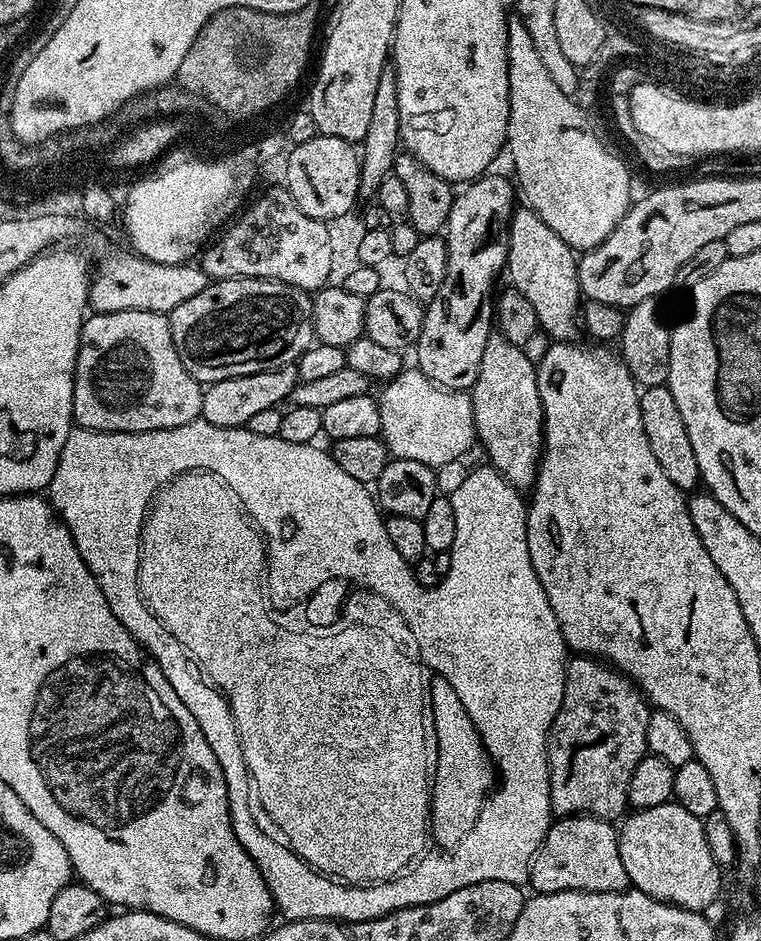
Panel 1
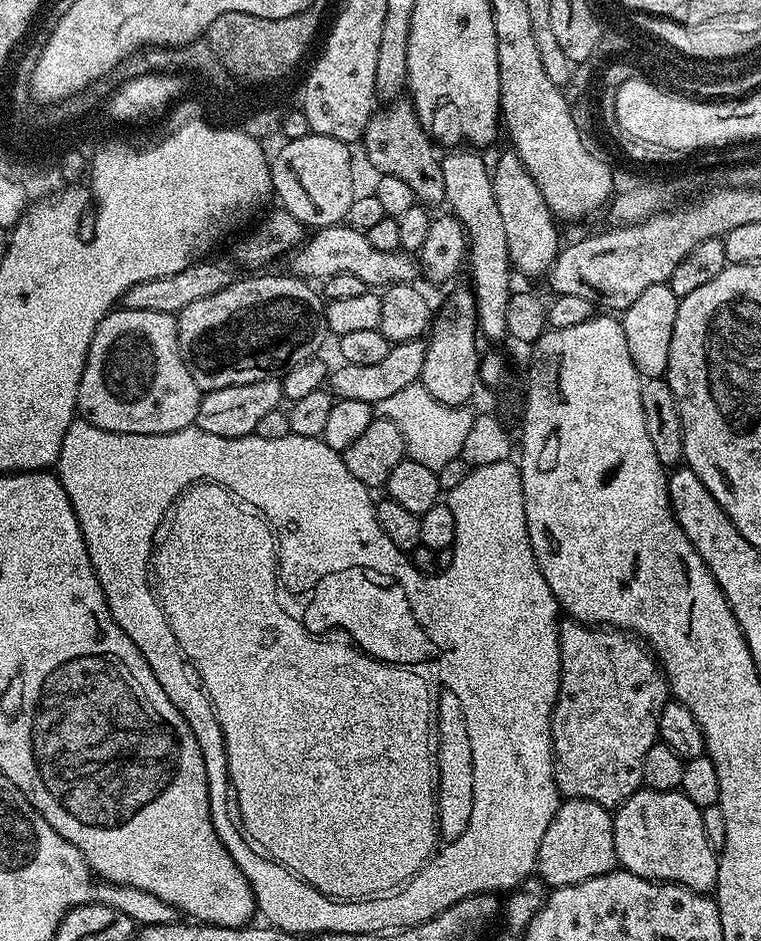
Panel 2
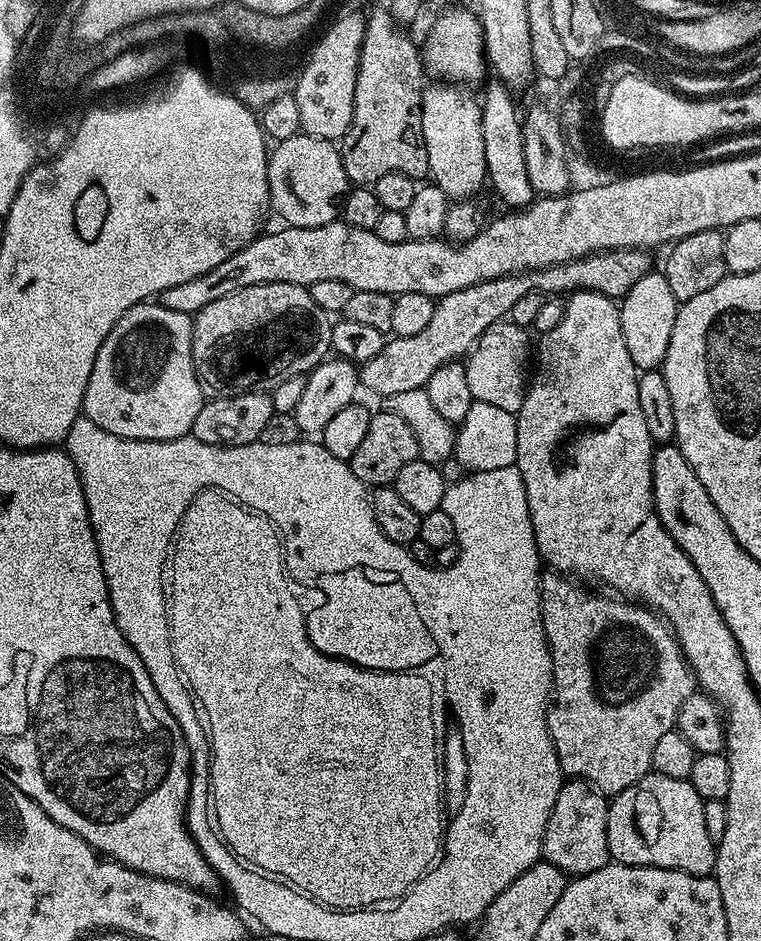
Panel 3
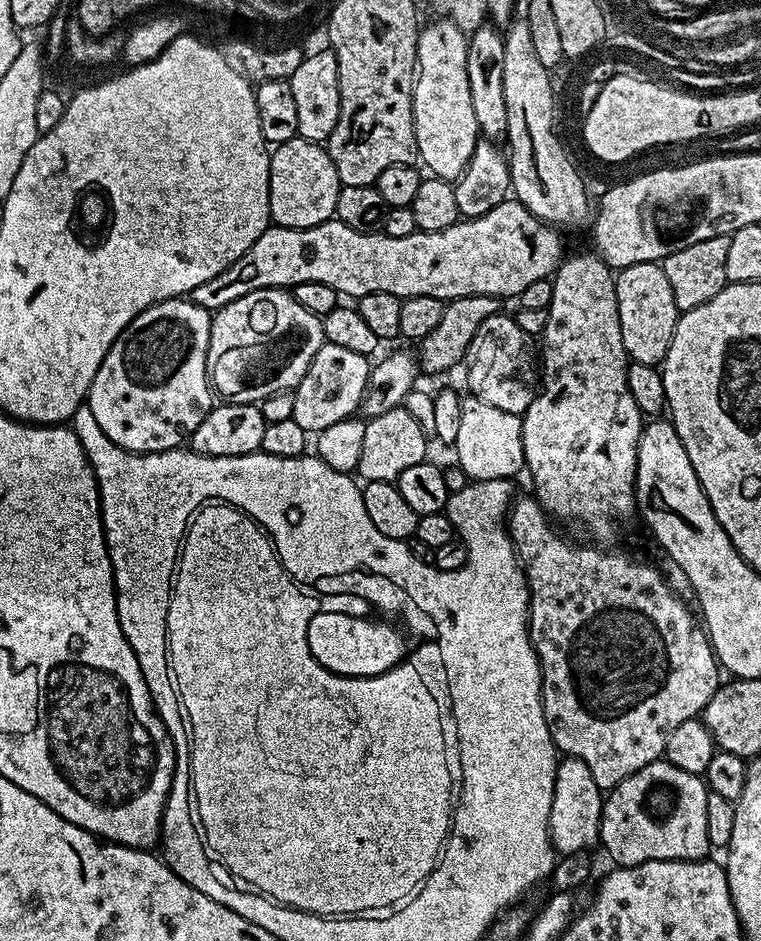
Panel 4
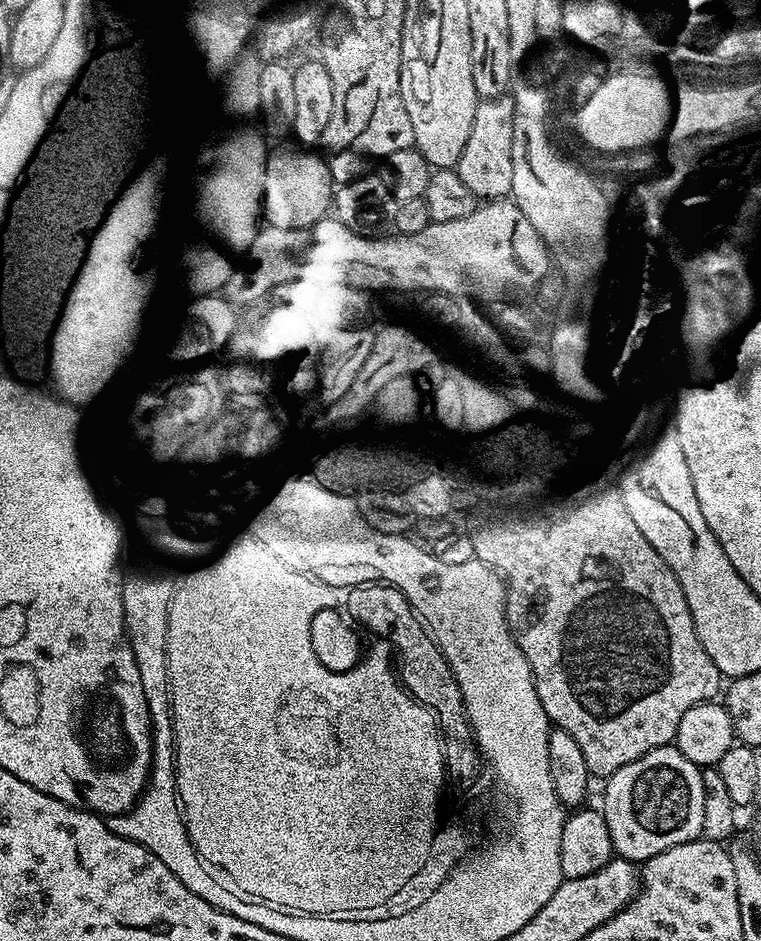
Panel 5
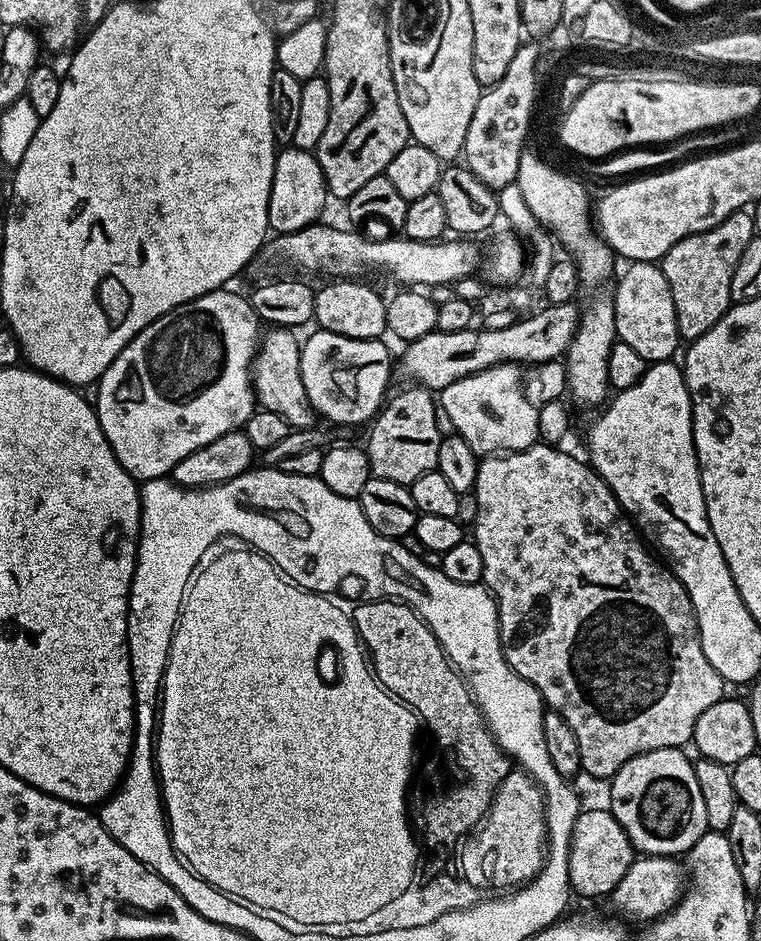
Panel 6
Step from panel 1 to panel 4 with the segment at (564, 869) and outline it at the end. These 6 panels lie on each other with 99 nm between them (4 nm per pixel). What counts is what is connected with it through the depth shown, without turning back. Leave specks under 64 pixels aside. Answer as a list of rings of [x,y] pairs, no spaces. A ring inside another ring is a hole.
[[[564,756],[556,765],[554,778],[554,798],[550,802],[548,819],[548,839],[561,857],[587,853],[587,848],[600,844],[600,823],[604,809],[605,793],[594,782],[586,762],[573,756]]]

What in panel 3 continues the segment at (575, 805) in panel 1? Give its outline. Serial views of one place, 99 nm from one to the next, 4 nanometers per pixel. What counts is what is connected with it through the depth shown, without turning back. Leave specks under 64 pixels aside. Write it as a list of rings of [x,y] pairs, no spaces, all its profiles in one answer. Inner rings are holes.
[[[555,570],[543,573],[540,582],[540,617],[552,659],[552,690],[548,698],[548,711],[544,714],[544,720],[548,723],[548,733],[560,763],[561,773],[568,778],[584,780],[593,788],[598,789],[603,796],[611,798],[622,790],[634,786],[634,782],[638,782],[642,777],[652,772],[654,745],[662,739],[662,734],[675,729],[678,709],[681,708],[682,702],[686,702],[686,698],[690,698],[692,692],[697,691],[698,685],[695,676],[692,675],[691,668],[688,667],[688,660],[680,648],[680,643],[676,641],[676,635],[672,633],[663,618],[639,602],[633,602],[628,598],[617,598],[612,594],[599,596],[596,592],[599,591]]]

